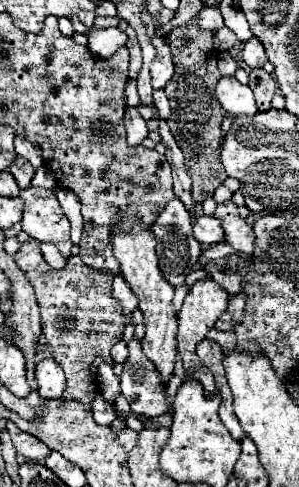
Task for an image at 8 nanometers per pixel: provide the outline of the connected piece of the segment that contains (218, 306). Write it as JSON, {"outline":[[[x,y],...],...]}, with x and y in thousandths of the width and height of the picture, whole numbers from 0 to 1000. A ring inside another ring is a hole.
{"outline":[[[686,571],[686,575],[659,575],[639,587],[639,595],[632,595],[632,604],[625,604],[625,612],[619,612],[599,645],[592,645],[592,653],[599,653],[592,719],[599,719],[599,731],[612,735],[619,768],[632,776],[652,776],[652,780],[679,784],[692,813],[712,809],[712,768],[706,768],[706,760],[692,760],[692,752],[679,752],[679,743],[666,743],[666,731],[659,731],[652,715],[692,690],[692,682],[719,669],[719,657],[759,637],[759,624],[766,624],[766,604],[712,571]],[[692,784],[706,784],[706,793]]]}

